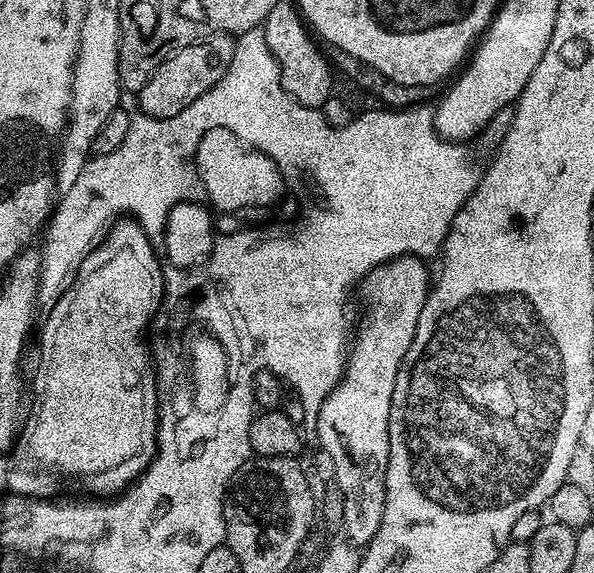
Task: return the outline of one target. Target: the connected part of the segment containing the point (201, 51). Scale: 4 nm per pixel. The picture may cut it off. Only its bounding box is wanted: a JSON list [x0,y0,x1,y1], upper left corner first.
[137,34,235,118]

